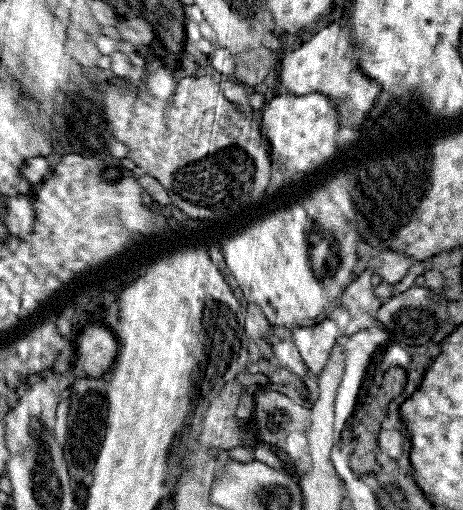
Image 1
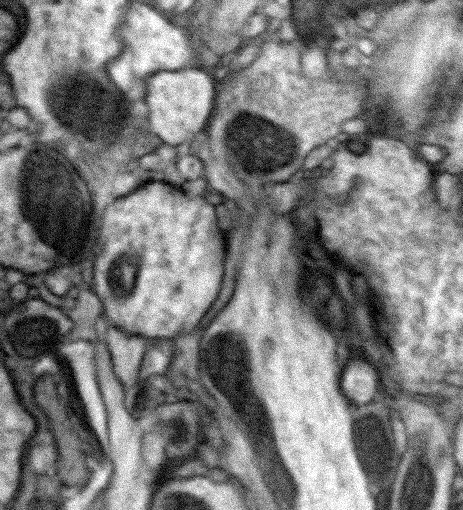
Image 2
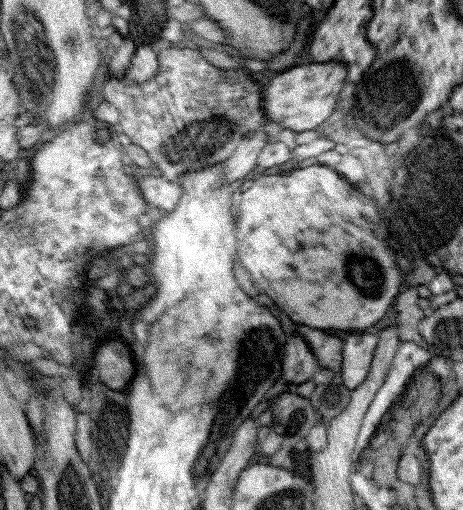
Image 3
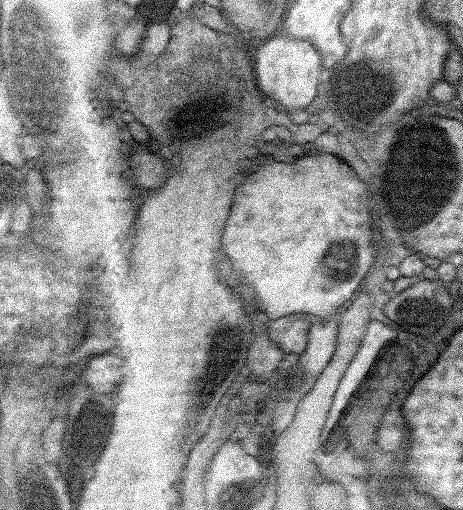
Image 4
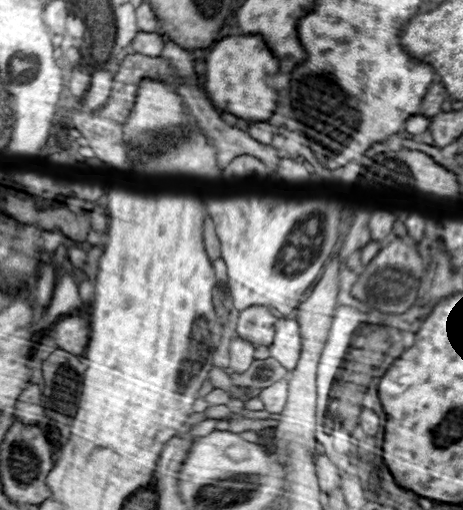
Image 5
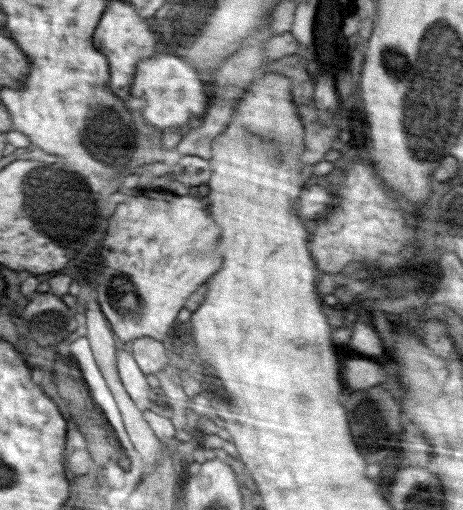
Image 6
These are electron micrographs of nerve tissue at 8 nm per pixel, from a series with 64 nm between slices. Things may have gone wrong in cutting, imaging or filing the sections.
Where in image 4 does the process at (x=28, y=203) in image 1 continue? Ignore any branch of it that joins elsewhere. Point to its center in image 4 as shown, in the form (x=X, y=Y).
(x=24, y=217)

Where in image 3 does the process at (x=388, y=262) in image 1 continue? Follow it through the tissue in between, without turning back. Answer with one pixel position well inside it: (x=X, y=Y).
(x=442, y=284)

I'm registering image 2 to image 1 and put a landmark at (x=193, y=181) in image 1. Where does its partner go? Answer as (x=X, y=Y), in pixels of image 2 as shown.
(x=280, y=146)

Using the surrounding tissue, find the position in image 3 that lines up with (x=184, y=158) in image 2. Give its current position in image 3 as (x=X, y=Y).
(x=283, y=145)

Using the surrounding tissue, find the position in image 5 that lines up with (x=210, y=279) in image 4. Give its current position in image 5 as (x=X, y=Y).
(x=191, y=241)

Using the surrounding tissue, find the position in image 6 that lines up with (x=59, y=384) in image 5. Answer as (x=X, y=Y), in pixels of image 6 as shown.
(x=380, y=422)

